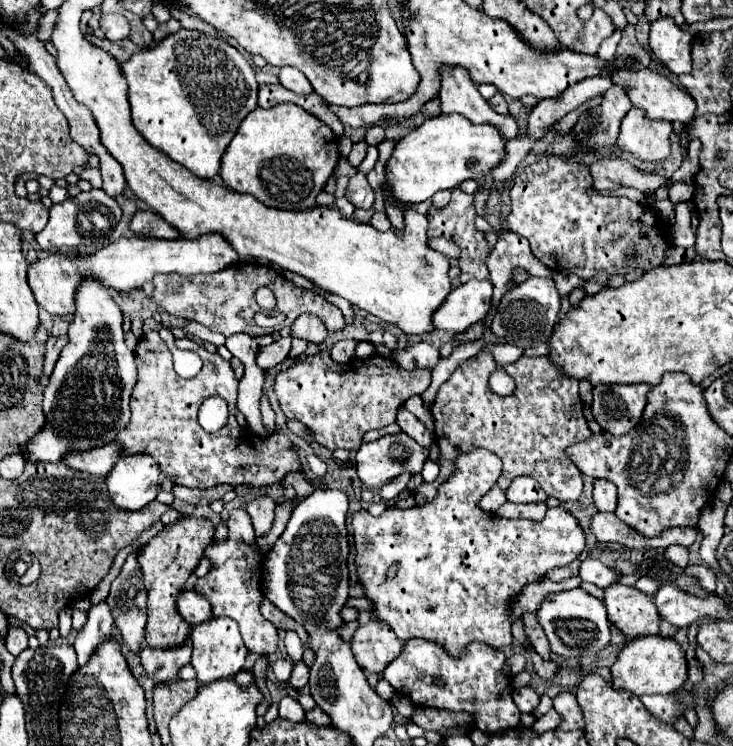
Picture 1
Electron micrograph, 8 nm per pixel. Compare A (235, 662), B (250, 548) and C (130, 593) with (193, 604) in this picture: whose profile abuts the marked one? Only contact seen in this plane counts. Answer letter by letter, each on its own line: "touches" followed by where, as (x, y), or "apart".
A: touches (200, 622)
B: touches (206, 599)
C: apart

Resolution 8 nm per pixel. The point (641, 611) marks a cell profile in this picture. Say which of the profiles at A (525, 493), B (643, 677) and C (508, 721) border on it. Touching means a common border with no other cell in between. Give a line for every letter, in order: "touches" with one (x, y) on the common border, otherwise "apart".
A: apart
B: touches (642, 635)
C: apart

